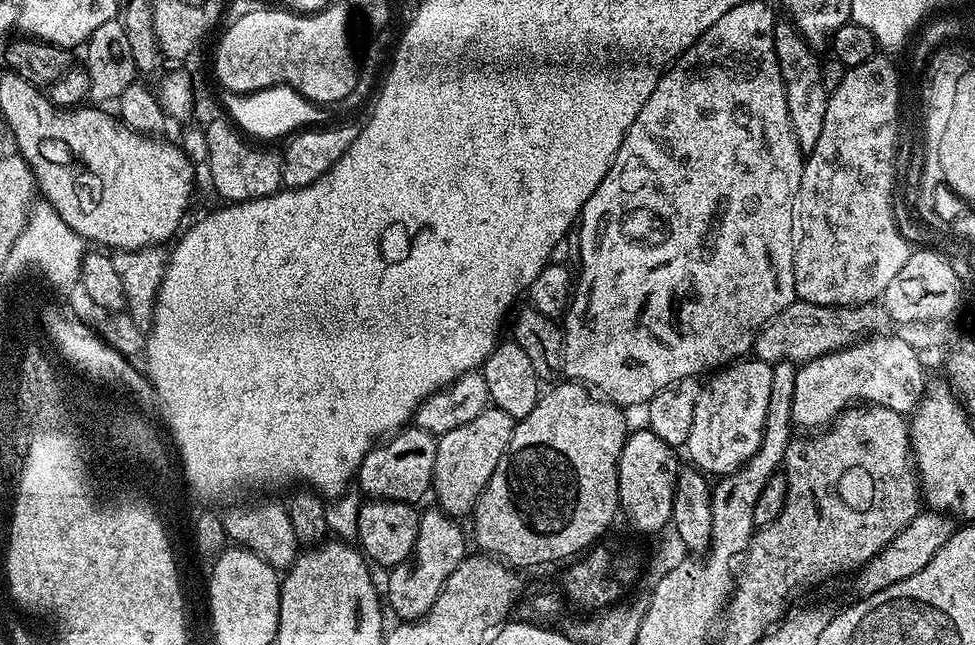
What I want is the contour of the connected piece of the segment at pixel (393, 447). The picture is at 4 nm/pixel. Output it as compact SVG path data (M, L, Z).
M405 426L398 432L393 432L383 442L376 445L362 458L358 473L358 487L365 497L373 500L393 500L403 504L419 505L420 499L429 495L434 474L434 454L436 453L437 437L432 433L415 426Z

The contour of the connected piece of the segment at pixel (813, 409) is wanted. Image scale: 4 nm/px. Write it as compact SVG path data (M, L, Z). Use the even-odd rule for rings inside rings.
M875 334L865 340L859 340L849 348L843 348L837 352L831 352L825 356L819 356L797 367L794 378L794 410L792 422L797 429L812 428L808 430L820 430L832 423L845 408L856 406L863 402L865 405L877 404L901 414L915 412L920 397L926 391L926 379L924 380L924 368L920 365L921 353L912 348L898 334Z

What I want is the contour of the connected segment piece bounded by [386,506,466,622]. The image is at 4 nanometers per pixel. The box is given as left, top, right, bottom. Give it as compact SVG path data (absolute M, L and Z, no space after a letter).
M432 506L429 512L420 512L418 538L414 542L411 558L387 573L386 604L390 612L392 607L397 621L417 620L425 616L430 606L434 606L446 578L450 578L450 574L454 574L457 566L464 561L464 532L456 524L459 523L453 517L447 516L436 506Z

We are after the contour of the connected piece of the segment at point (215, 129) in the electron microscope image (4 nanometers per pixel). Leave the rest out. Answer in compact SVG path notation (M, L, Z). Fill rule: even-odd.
M228 118L212 120L208 128L203 129L206 138L208 159L208 176L212 179L212 188L221 196L224 202L239 202L269 196L281 191L282 160L279 155L267 152L264 148L255 148L251 139L242 135L240 128ZM252 144L254 145L252 145Z

